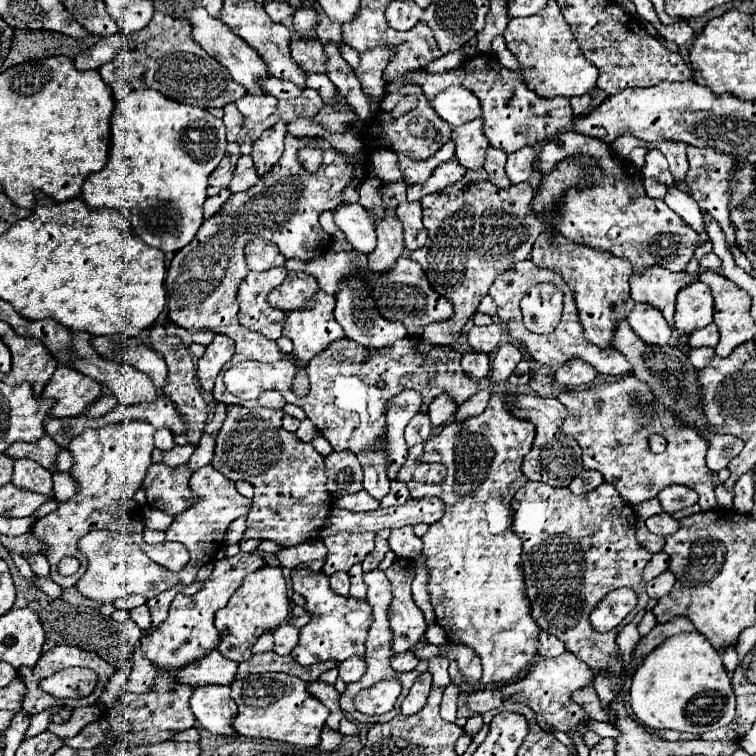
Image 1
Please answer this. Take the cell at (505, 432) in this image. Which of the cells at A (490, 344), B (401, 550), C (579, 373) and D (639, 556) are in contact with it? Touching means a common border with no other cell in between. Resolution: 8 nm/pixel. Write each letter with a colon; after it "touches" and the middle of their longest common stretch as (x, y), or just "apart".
A: apart
B: touches (421, 545)
C: apart
D: touches (521, 558)

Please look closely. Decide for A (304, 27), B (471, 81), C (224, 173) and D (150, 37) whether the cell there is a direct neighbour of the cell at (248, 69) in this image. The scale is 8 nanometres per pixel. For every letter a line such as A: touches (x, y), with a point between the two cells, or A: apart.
A: apart
B: apart
C: apart
D: touches (212, 57)

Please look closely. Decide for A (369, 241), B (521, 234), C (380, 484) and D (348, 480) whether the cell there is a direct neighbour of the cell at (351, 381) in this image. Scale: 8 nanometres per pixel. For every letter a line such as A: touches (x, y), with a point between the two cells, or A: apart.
A: apart
B: touches (439, 344)
C: touches (370, 450)
D: touches (346, 449)

